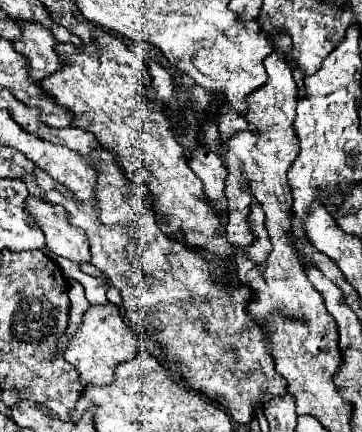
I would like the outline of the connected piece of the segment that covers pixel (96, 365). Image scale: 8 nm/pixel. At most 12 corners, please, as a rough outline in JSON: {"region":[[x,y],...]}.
{"region":[[90,306],[64,352],[80,380],[108,386],[142,344],[118,306]]}

